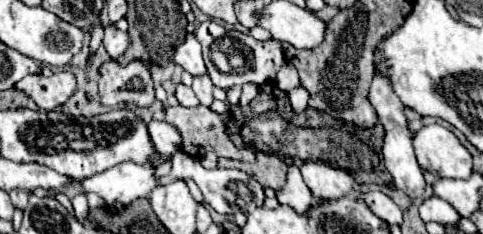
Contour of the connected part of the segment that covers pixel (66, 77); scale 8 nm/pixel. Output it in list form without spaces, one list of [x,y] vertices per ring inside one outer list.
[[[60,71],[52,77],[28,75],[16,85],[18,91],[24,91],[40,109],[52,111],[58,105],[64,105],[78,89],[76,75],[72,71]]]

